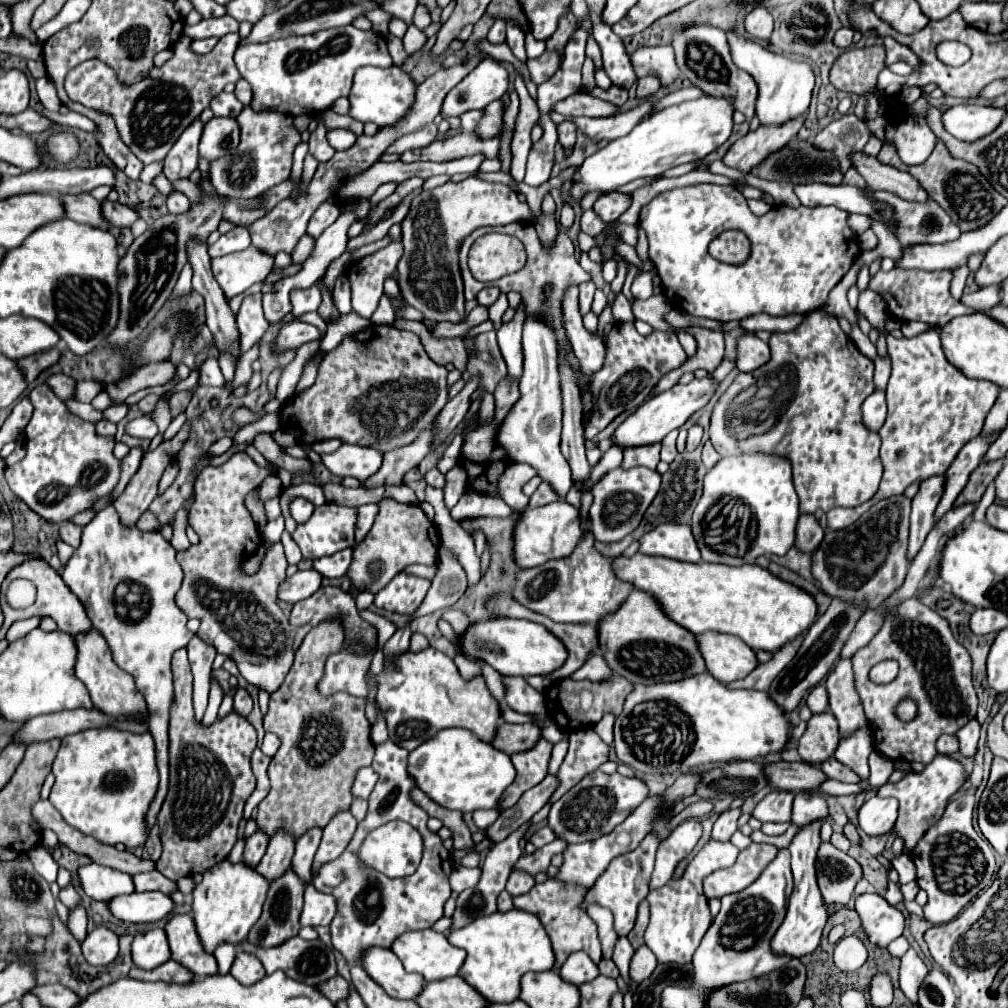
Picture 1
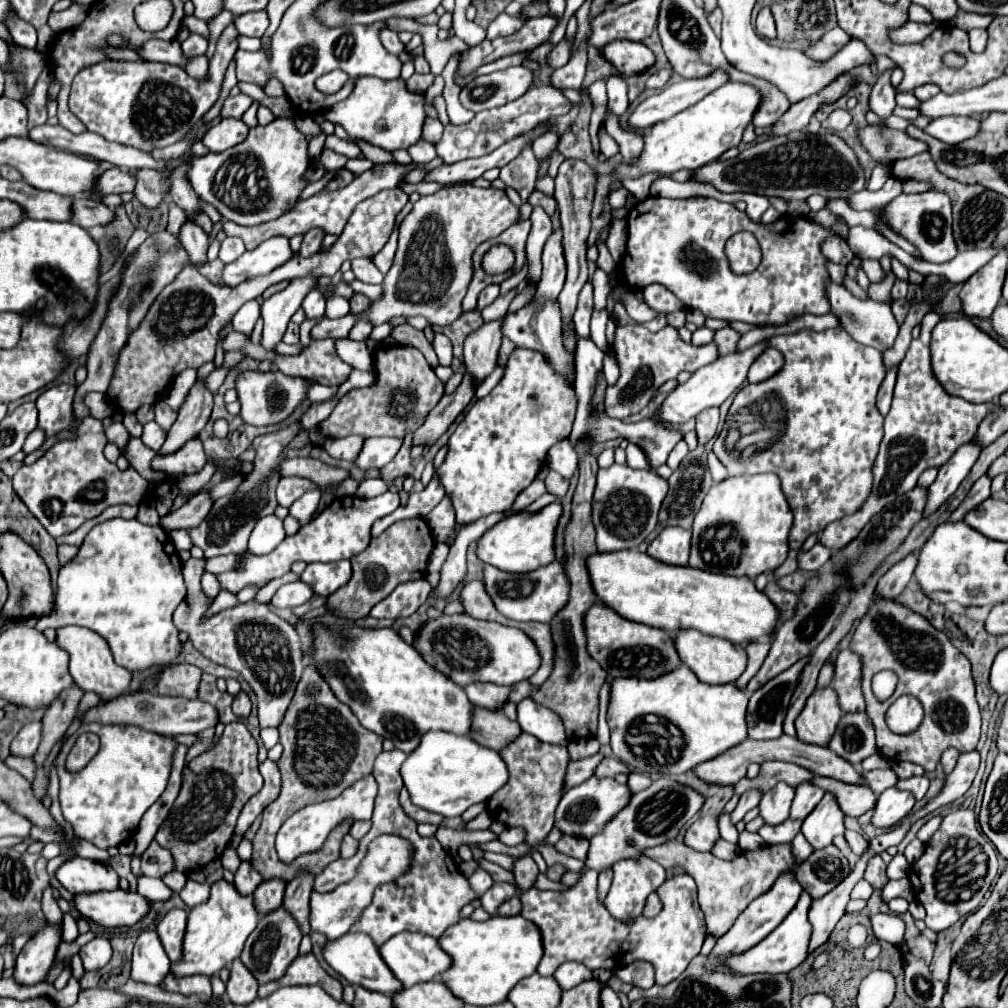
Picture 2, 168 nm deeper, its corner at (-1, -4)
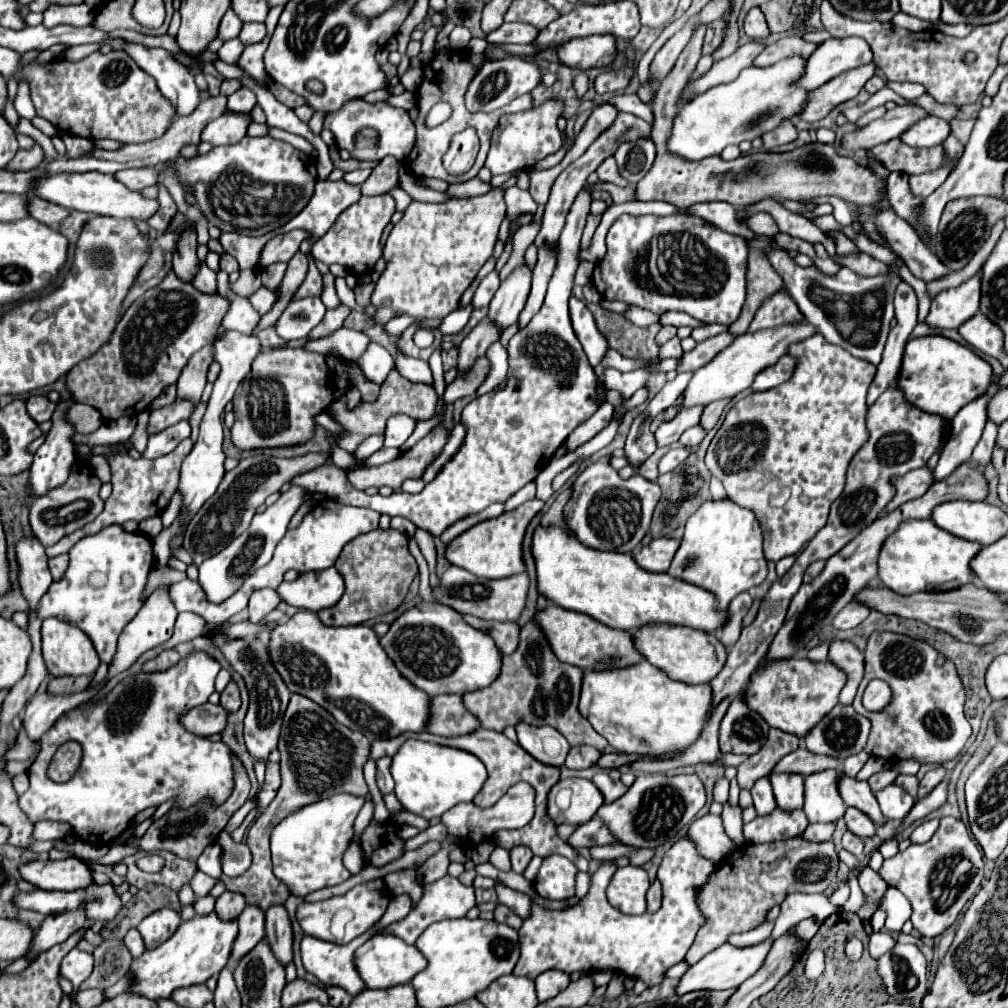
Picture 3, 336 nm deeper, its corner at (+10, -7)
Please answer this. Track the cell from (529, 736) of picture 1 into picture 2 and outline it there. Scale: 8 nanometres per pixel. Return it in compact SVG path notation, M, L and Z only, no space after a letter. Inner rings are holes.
M485 708L473 710L473 728L471 738L491 750L501 752L501 748L509 746L521 734L521 726L509 720L503 712L491 712Z

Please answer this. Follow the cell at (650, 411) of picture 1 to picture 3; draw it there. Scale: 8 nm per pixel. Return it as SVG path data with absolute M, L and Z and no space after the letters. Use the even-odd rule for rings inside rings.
M806 321L796 323L796 325L780 325L774 329L762 329L756 333L744 333L730 347L720 351L708 365L694 371L694 377L692 377L690 385L686 387L686 397L684 397L682 407L708 405L712 401L738 395L740 391L750 387L750 383L754 381L754 375L758 375L758 371L772 367L782 355L786 355L792 343L800 343L802 339L808 339L810 335L816 335L816 333L818 333L818 329Z

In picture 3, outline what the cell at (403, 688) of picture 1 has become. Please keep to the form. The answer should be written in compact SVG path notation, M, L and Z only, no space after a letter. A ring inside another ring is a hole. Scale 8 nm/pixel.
M298 611L286 623L278 623L268 635L268 651L274 669L282 675L290 693L304 695L332 713L332 717L372 739L392 739L406 731L424 731L430 719L430 697L404 679L378 643L378 635L368 625L326 627L314 611Z

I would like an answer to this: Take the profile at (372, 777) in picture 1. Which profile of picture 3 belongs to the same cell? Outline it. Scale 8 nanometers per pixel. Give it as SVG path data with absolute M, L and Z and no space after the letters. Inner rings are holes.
M340 793L300 807L272 829L274 875L288 887L290 895L306 897L316 889L340 885L350 877L348 869L342 865L342 855L354 837L354 819L364 801L364 797Z

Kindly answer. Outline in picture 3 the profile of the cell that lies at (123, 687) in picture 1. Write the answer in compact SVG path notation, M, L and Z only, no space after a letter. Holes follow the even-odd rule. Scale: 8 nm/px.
M58 619L42 621L42 655L52 677L92 675L100 663L90 637Z

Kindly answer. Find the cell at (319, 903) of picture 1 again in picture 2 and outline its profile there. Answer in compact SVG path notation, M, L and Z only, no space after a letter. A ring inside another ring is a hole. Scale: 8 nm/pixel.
M397 834L377 836L369 844L367 854L361 860L361 864L357 868L357 876L353 880L341 884L339 888L335 888L333 892L327 892L327 894L321 894L321 892L311 894L311 914L309 914L311 930L325 934L329 940L341 938L349 930L349 926L359 920L361 912L369 906L369 902L373 898L373 890L379 884L387 884L387 882L401 878L405 872L409 872L411 862L413 862L413 844L409 844L409 840L405 840Z

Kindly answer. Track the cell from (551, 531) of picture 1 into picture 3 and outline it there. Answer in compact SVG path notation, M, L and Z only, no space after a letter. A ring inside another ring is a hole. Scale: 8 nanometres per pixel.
M530 499L526 503L522 503L520 507L502 513L496 519L488 519L482 523L476 523L474 527L470 527L468 531L464 531L462 535L458 535L456 539L452 539L446 545L444 557L448 559L450 565L458 565L466 571L470 571L472 575L478 575L482 579L502 579L502 577L510 577L510 575L518 575L524 571L524 563L522 563L522 537L524 531L530 523L530 519L544 507L544 503L540 499Z

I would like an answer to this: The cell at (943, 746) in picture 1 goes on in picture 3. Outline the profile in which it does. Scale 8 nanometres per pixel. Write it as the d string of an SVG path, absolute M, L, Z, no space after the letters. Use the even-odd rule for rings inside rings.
M936 767L936 769L932 769L932 771L928 771L926 775L924 775L924 779L920 781L920 787L918 787L918 799L922 799L922 797L926 797L942 779L946 777L946 771L942 769L942 767Z

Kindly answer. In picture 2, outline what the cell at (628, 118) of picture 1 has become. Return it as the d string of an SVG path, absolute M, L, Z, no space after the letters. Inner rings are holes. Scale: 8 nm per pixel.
M713 72L713 76L697 78L697 80L681 80L677 84L667 86L663 92L657 92L643 102L629 116L631 130L645 130L661 120L675 116L677 112L689 108L691 104L705 98L709 92L727 82L725 72Z

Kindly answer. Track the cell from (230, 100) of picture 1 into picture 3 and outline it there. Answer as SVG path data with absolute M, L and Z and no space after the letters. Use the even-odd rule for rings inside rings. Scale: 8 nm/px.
M242 85L234 95L228 97L228 109L236 113L250 113L256 107L256 103L256 93L246 85Z

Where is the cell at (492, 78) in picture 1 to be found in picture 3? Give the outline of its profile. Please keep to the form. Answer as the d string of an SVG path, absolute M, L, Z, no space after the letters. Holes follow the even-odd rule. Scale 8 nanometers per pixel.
M508 55L508 57L498 59L498 61L486 61L468 87L466 109L470 113L500 109L500 107L508 105L512 99L516 99L524 93L530 93L540 83L540 77L542 77L540 67L534 61L524 59L520 55Z

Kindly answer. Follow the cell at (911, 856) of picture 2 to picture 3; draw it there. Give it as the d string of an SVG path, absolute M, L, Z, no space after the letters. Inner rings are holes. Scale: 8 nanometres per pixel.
M930 819L930 821L924 821L922 825L918 825L912 835L910 835L910 841L912 843L926 843L932 839L934 831L938 829L938 819Z

